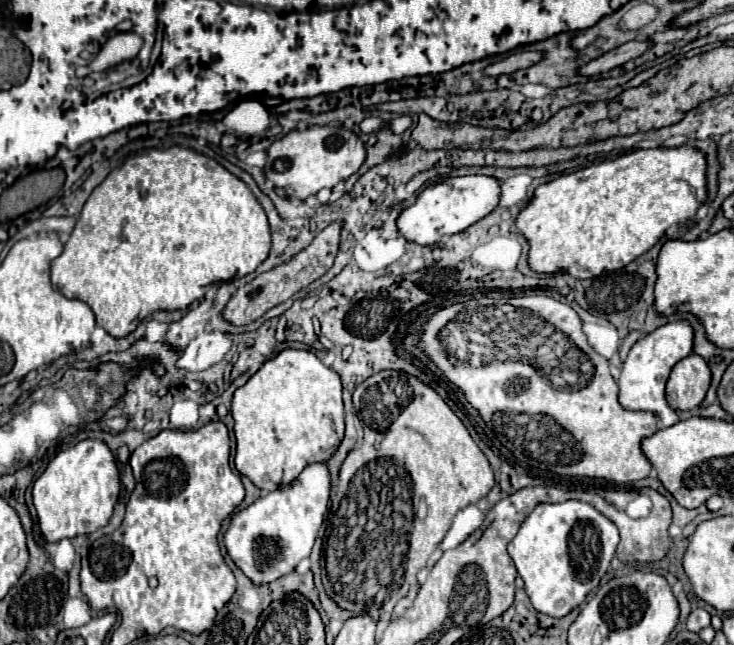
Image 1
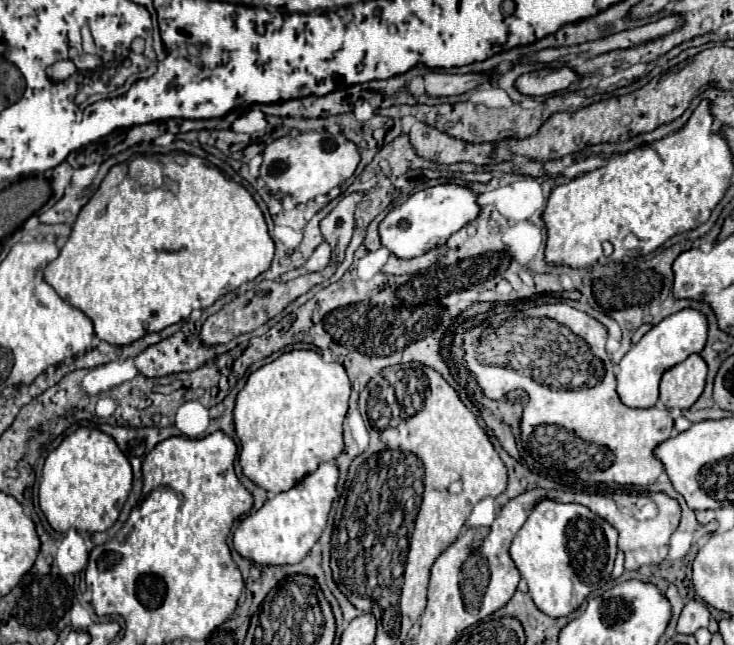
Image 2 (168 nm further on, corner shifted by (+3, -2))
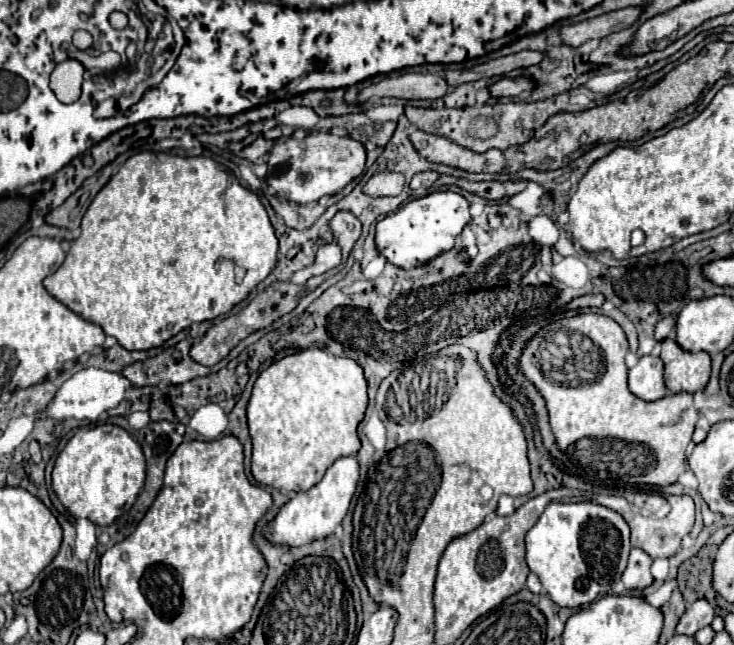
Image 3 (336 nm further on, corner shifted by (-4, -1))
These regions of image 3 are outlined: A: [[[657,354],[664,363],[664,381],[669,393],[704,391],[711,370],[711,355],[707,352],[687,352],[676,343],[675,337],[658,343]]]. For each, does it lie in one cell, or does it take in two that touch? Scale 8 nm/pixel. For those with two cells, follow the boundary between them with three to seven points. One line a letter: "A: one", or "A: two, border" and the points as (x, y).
A: one

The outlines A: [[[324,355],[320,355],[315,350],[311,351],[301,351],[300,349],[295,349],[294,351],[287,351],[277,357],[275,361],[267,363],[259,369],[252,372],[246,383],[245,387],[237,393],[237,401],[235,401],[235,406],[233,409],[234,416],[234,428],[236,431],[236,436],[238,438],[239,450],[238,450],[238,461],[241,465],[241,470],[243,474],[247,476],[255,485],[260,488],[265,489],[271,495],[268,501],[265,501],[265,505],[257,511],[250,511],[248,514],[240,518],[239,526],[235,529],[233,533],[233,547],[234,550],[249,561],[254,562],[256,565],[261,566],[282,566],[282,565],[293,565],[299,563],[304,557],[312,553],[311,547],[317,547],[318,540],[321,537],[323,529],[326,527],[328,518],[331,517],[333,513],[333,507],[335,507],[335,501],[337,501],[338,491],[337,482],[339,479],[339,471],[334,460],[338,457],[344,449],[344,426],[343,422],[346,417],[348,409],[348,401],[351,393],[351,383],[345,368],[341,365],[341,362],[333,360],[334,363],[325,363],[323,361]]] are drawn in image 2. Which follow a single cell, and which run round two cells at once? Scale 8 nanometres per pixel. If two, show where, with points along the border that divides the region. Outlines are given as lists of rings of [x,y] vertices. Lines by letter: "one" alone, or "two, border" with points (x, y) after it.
A: two, border (333, 461), (322, 462), (315, 470), (295, 482), (287, 490), (271, 495)

